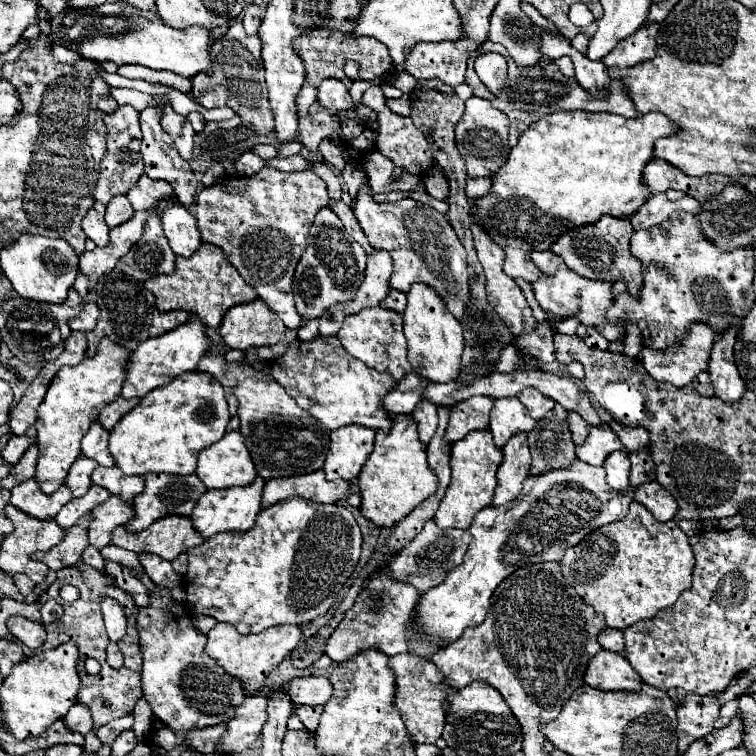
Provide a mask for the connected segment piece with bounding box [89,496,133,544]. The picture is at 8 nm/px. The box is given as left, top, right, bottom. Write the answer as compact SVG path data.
M111 496L107 502L93 508L91 514L93 514L93 520L89 522L89 542L95 544L93 534L95 536L109 534L117 526L127 524L133 518L133 508L131 504L125 504L119 496Z

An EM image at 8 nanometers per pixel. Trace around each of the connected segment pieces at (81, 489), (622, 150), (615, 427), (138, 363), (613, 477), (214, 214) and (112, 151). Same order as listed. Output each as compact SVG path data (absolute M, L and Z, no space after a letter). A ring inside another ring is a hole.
M79 456L77 462L73 462L67 478L65 478L65 486L73 492L73 498L81 498L89 486L91 486L91 472L97 468L97 464L93 464L93 460L85 460L85 456Z
M571 110L571 112L551 112L543 118L539 118L537 122L533 122L525 132L521 132L519 136L519 144L515 148L511 148L507 162L503 164L503 168L491 176L491 190L489 194L485 194L483 198L479 198L473 206L473 214L475 214L475 222L479 222L485 232L491 236L491 240L495 244L499 244L505 252L505 262L503 262L503 272L511 278L523 278L527 282L537 280L539 272L535 268L535 264L531 262L531 252L533 250L549 250L559 236L563 236L567 230L579 228L579 226L587 226L587 224L595 224L603 214L615 216L615 218L627 218L629 214L633 214L645 200L647 196L651 196L649 188L645 188L641 176L643 176L643 168L645 164L653 158L653 142L661 136L669 136L673 134L673 122L663 116L663 114L643 114L637 118L623 118L617 114L599 114L599 112L585 112L585 110Z
M611 420L609 426L619 436L623 446L629 448L631 452L633 452L633 448L645 448L645 446L649 446L649 434L645 432L645 428L629 428L629 426L623 426L623 424L615 422L615 420Z
M191 316L189 324L179 326L173 332L167 332L165 336L157 338L147 338L139 344L135 352L131 352L127 360L127 378L121 388L121 398L131 400L131 398L143 398L151 390L169 384L173 378L195 370L199 358L205 354L205 348L209 348L211 340L205 336L205 324L197 320L197 316Z
M629 450L611 452L603 468L607 472L607 482L613 490L623 492L623 488L629 488Z
M265 166L261 172L253 176L233 176L223 178L219 184L205 188L197 196L197 226L201 232L201 240L213 246L219 246L237 268L241 278L255 288L257 296L267 304L271 312L275 312L289 330L297 330L301 326L301 316L297 316L291 292L293 272L297 262L307 246L309 228L315 220L315 214L327 206L327 186L325 182L311 170L305 172L281 172L277 168Z
M119 106L117 112L105 114L105 126L109 130L109 140L107 140L107 152L101 160L101 172L99 180L95 184L95 200L101 204L109 204L113 196L127 194L137 180L143 174L143 164L141 164L141 128L139 128L139 112L133 106Z

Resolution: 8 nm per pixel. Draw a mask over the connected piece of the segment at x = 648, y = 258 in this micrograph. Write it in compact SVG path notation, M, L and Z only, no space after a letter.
M673 212L673 216L669 216L663 224L657 224L647 230L637 230L631 236L631 254L643 262L643 268L641 268L643 286L637 298L629 296L629 292L617 294L613 306L609 306L605 314L605 322L619 324L619 326L627 326L627 324L639 326L641 340L649 348L665 350L677 344L677 340L681 340L681 336L685 334L685 328L689 328L693 320L705 320L707 324L713 324L717 332L729 328L733 320L741 324L741 320L745 318L745 314L751 310L755 302L755 294L751 290L751 282L755 276L753 250L743 248L743 250L733 250L729 254L717 252L717 248L713 248L709 240L701 240L697 218L693 214Z

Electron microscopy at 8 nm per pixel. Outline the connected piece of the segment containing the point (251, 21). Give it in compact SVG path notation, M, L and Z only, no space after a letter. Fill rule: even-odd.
M250 4L244 8L242 23L247 36L253 36L257 32L261 18L263 18L263 8L259 8L255 4Z

